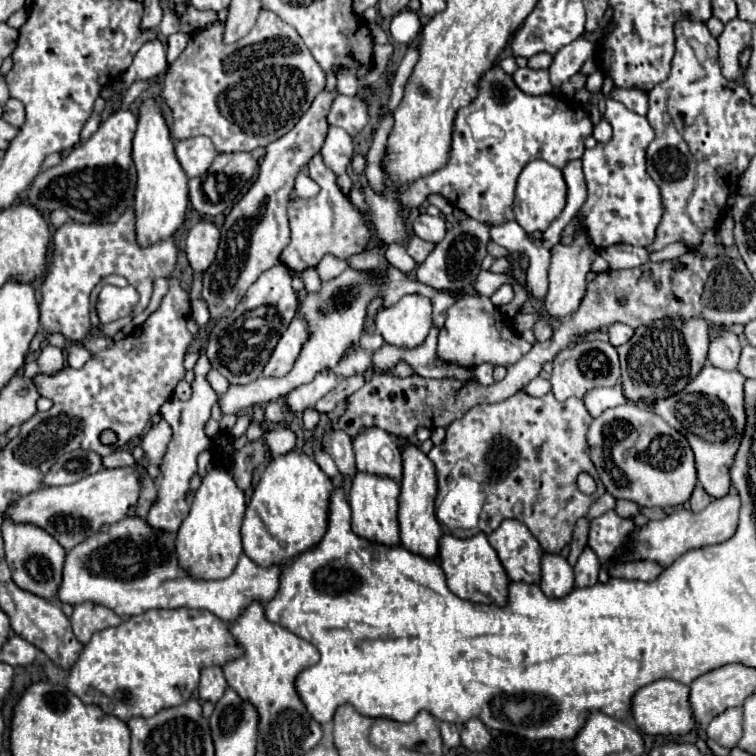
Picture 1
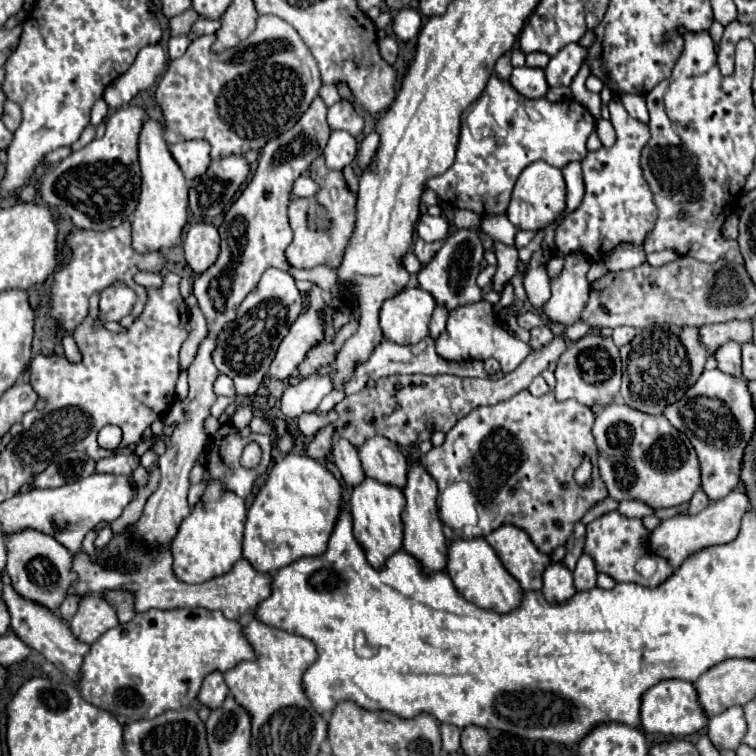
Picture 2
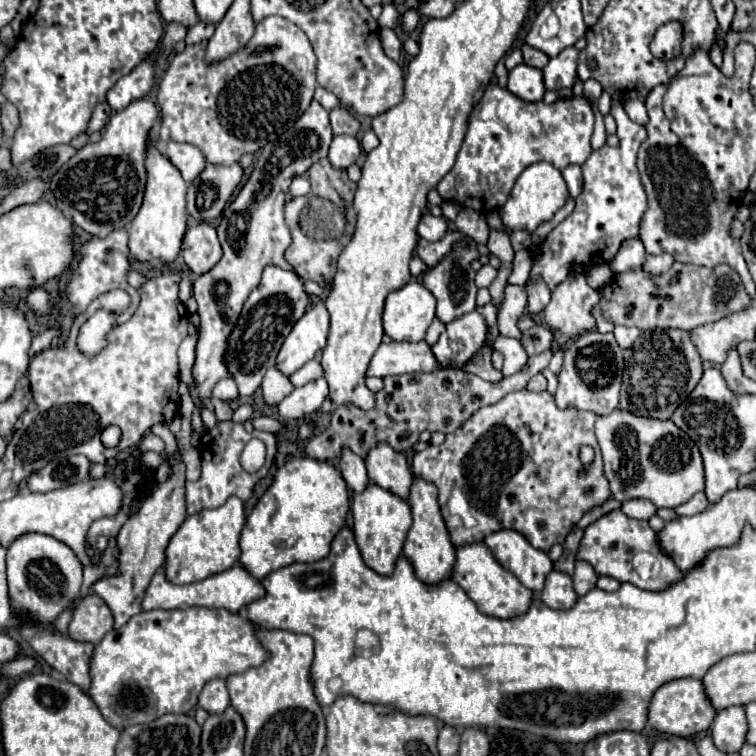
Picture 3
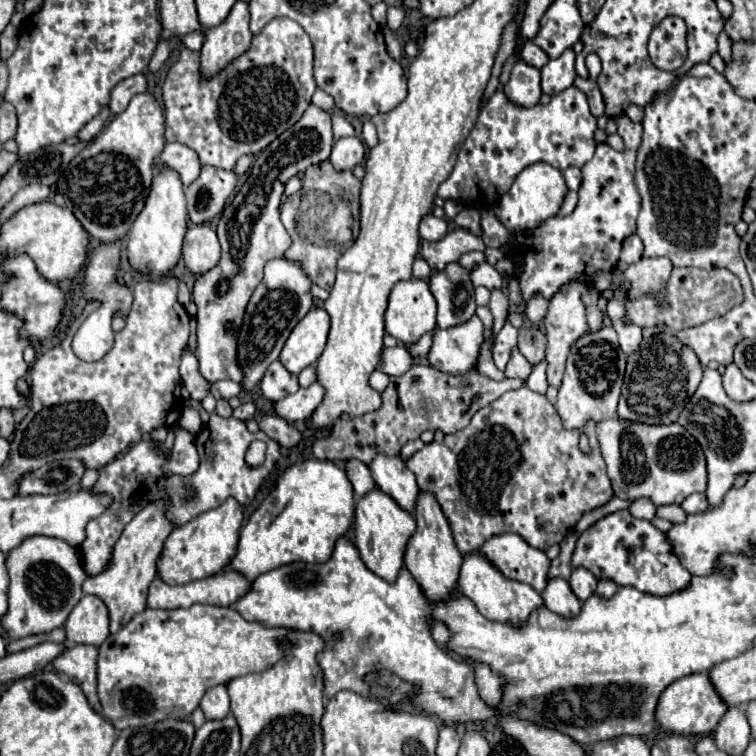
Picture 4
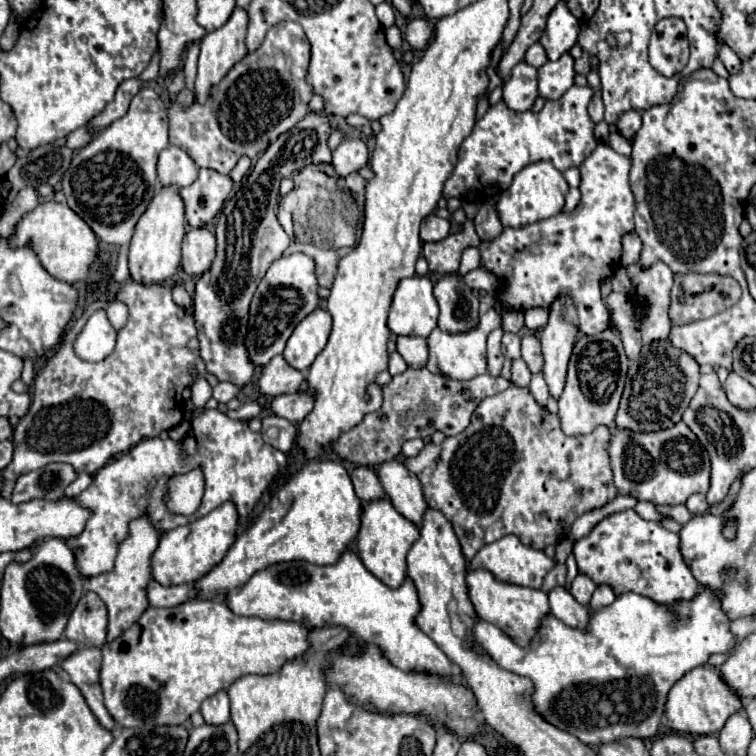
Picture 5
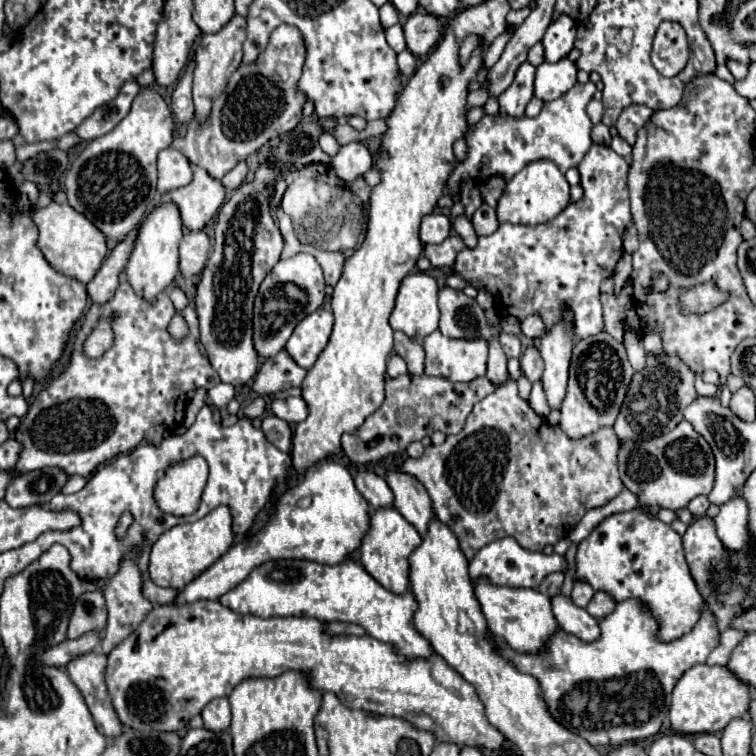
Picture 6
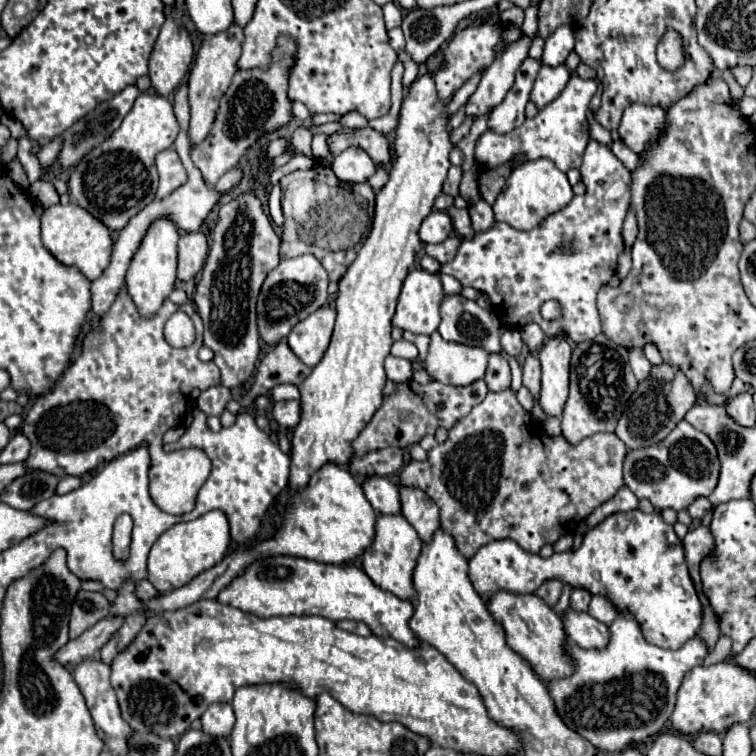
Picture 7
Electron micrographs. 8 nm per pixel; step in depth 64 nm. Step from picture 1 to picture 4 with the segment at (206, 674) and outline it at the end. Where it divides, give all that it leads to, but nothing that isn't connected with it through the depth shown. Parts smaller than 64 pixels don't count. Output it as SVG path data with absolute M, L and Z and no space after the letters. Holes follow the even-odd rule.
M216 686L208 690L200 702L206 720L224 720L230 714L230 698L226 686Z

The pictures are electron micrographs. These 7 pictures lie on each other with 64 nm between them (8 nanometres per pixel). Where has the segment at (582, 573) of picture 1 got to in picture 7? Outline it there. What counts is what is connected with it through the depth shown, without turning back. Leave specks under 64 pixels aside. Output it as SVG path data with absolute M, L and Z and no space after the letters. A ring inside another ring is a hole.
M576 588L572 592L572 596L570 596L570 608L574 612L586 612L588 610L588 604L590 604L590 598L592 598L590 592L586 592L582 588Z

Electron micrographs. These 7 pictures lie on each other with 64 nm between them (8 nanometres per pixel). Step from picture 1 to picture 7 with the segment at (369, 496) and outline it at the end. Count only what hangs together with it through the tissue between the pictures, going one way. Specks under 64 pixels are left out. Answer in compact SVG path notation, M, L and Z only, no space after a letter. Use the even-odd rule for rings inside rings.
M402 514L394 516L378 516L376 522L376 538L372 546L368 546L362 554L362 566L368 578L382 590L392 592L400 600L414 602L416 600L416 590L412 582L412 574L418 562L422 550L422 540L418 538L418 532L408 524L408 520Z

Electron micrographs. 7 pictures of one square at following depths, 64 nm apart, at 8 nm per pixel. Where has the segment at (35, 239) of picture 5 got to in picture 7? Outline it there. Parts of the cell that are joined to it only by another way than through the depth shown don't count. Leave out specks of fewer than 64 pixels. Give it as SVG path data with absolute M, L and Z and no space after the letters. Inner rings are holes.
M74 200L70 204L56 204L44 210L42 242L60 262L78 266L90 280L96 280L108 268L114 248L112 232L106 228L106 224L94 218L88 210L80 208Z

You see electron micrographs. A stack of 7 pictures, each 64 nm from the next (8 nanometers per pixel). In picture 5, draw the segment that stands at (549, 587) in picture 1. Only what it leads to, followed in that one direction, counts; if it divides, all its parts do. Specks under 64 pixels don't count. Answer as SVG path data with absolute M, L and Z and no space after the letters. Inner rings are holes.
M562 586L554 588L548 594L548 598L550 598L550 614L552 616L556 616L560 622L568 624L570 628L578 628L578 630L588 628L588 620L590 620L588 608L578 604L568 590L564 590Z

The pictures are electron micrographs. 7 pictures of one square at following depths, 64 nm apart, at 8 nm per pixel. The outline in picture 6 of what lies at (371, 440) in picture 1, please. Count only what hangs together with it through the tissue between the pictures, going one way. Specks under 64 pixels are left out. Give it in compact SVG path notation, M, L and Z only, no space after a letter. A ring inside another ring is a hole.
M388 470L386 482L394 492L394 508L424 536L434 520L434 506L426 488L414 476L400 470Z

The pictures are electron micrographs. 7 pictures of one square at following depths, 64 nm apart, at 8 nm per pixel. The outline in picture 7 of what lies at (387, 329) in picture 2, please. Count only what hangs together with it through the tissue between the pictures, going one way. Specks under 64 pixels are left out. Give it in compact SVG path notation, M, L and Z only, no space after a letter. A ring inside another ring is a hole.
M412 268L404 280L392 324L412 334L432 334L440 324L442 300L440 276Z

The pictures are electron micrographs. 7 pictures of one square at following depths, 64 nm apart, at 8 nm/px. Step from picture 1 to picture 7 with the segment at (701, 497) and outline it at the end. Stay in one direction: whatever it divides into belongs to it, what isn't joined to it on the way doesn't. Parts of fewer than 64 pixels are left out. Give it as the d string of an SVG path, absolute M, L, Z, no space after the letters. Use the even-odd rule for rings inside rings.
M696 498L696 500L688 506L688 514L690 514L694 520L704 518L704 514L706 514L708 510L712 510L712 504L710 504L708 498Z

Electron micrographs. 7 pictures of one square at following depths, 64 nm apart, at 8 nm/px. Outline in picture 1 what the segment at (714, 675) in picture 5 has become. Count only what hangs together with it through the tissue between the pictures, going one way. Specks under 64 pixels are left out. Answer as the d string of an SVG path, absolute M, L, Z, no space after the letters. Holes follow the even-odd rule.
M656 680L640 688L632 700L632 720L644 734L686 734L698 728L690 706L690 688L676 680Z

